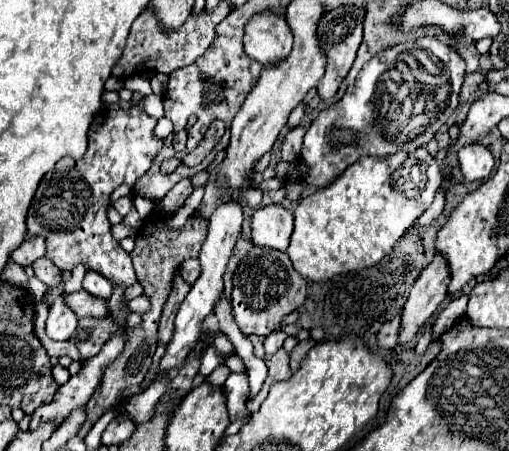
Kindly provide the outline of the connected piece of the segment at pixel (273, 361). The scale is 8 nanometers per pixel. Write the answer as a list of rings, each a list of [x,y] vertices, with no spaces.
[[[281,348],[277,354],[273,354],[273,356],[267,354],[267,356],[265,356],[265,362],[267,362],[267,366],[269,366],[269,376],[267,376],[261,392],[257,394],[257,398],[255,398],[253,402],[247,402],[247,408],[249,408],[251,412],[255,412],[255,410],[259,408],[259,404],[265,400],[269,388],[271,388],[275,382],[289,380],[289,376],[293,376],[293,372],[291,372],[291,368],[289,368],[289,356],[287,356],[287,352],[285,352],[283,348]]]

